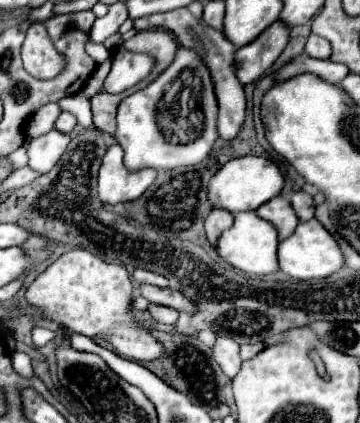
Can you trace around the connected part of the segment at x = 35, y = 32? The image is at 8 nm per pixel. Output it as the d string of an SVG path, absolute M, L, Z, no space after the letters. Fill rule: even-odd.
M42 22L28 28L22 44L22 62L24 70L40 80L56 78L66 68L66 56L54 48Z

